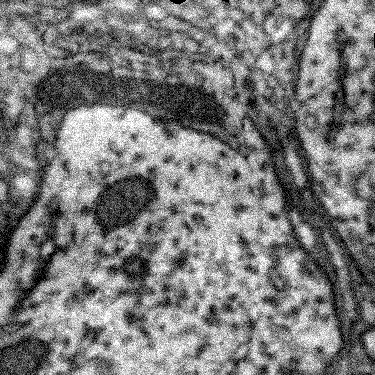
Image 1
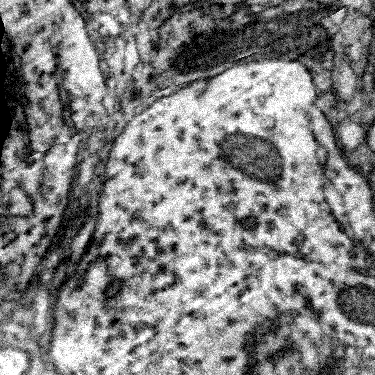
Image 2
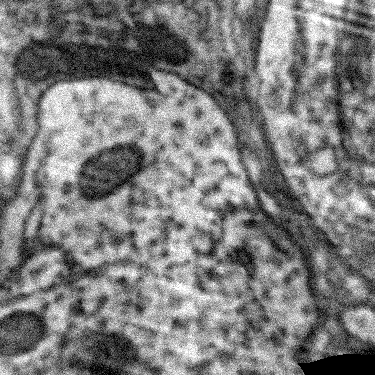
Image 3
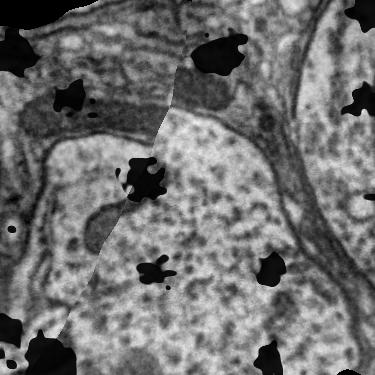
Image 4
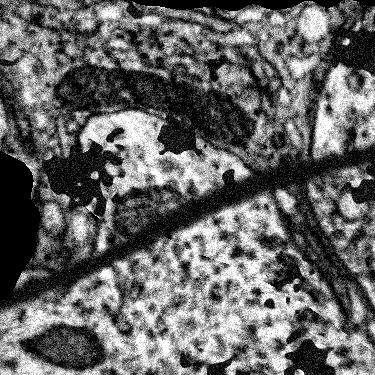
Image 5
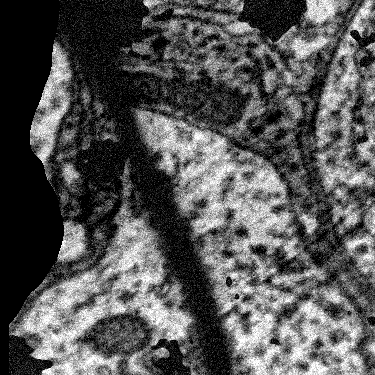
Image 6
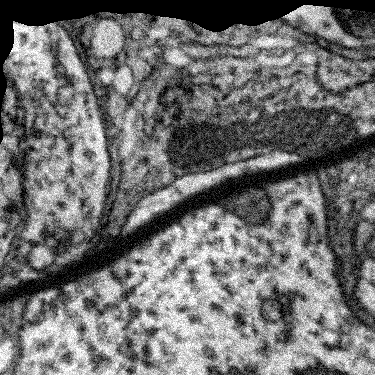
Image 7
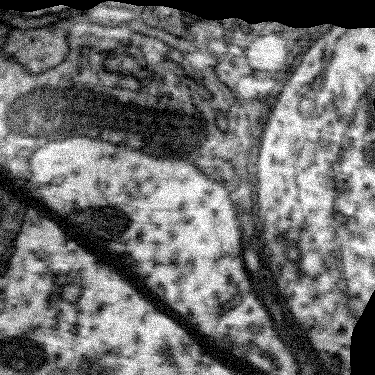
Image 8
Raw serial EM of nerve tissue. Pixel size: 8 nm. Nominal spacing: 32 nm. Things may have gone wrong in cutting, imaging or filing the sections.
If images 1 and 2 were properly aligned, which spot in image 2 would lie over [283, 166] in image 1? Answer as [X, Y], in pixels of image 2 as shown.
[95, 177]

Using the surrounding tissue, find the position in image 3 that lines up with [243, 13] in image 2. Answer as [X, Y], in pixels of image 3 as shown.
[128, 40]

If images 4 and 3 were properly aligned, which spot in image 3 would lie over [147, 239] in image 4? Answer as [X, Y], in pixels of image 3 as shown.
[123, 222]

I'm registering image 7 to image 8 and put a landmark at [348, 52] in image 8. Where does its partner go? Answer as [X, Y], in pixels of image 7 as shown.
[36, 41]

